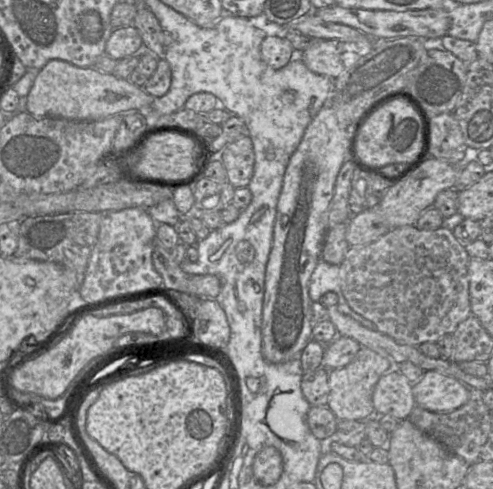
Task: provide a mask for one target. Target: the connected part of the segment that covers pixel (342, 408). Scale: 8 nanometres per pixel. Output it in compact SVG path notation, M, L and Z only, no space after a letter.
M361 347L355 358L342 368L330 369L328 375L329 394L327 407L338 420L364 421L375 415L372 395L382 375L389 369L390 361L375 351Z

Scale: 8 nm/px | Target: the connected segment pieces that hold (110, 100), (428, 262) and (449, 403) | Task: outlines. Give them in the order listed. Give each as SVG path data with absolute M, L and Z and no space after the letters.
M53 59L38 72L26 97L26 112L34 117L60 117L72 121L98 121L130 110L140 111L146 116L146 111L153 101L154 97L128 79L118 78L112 73L100 72L93 67L77 67L66 61Z
M414 225L396 227L375 242L364 246L350 247L339 266L340 287L344 298L351 309L373 322L377 326L378 332L388 335L401 344L418 347L425 342L436 343L442 336L452 334L457 326L471 315L468 261L469 255L465 246L455 238L451 230L442 227L435 230L419 230Z
M424 371L419 382L412 384L416 407L431 412L447 413L467 403L470 387L437 371Z

